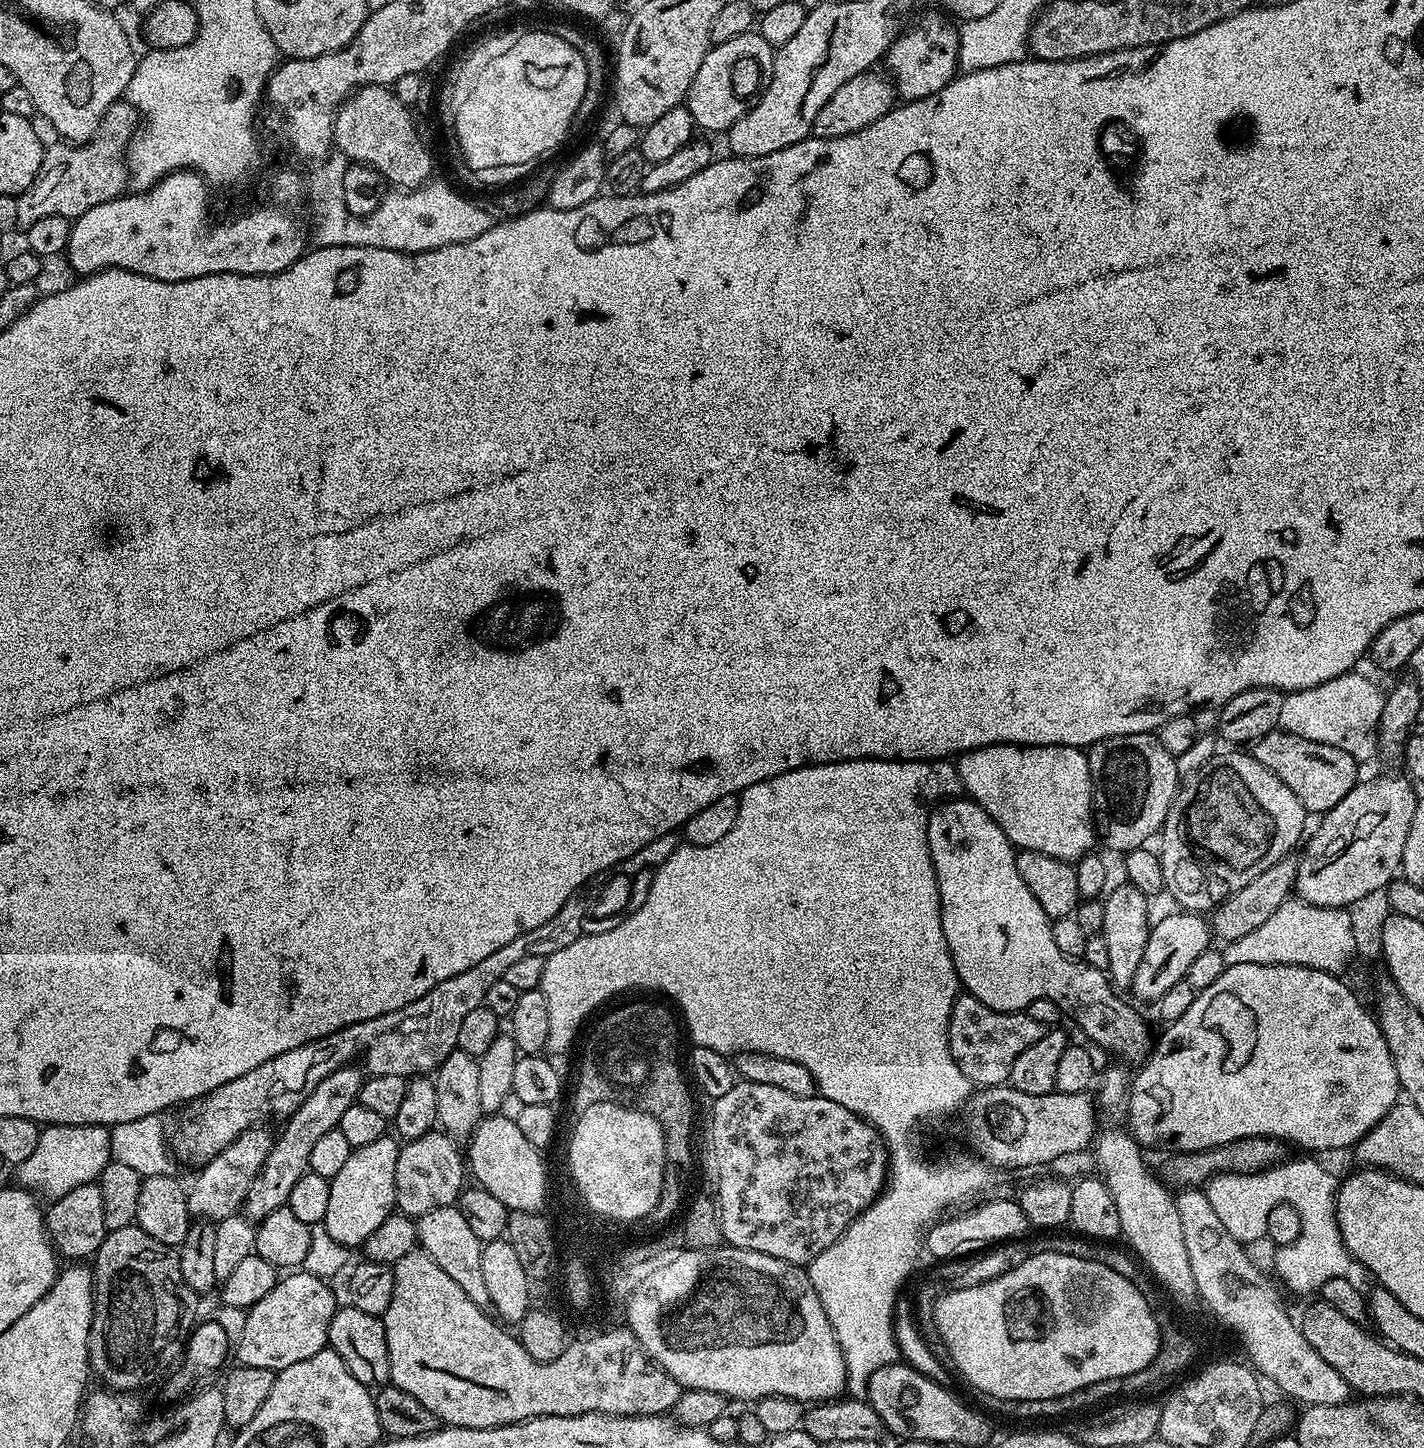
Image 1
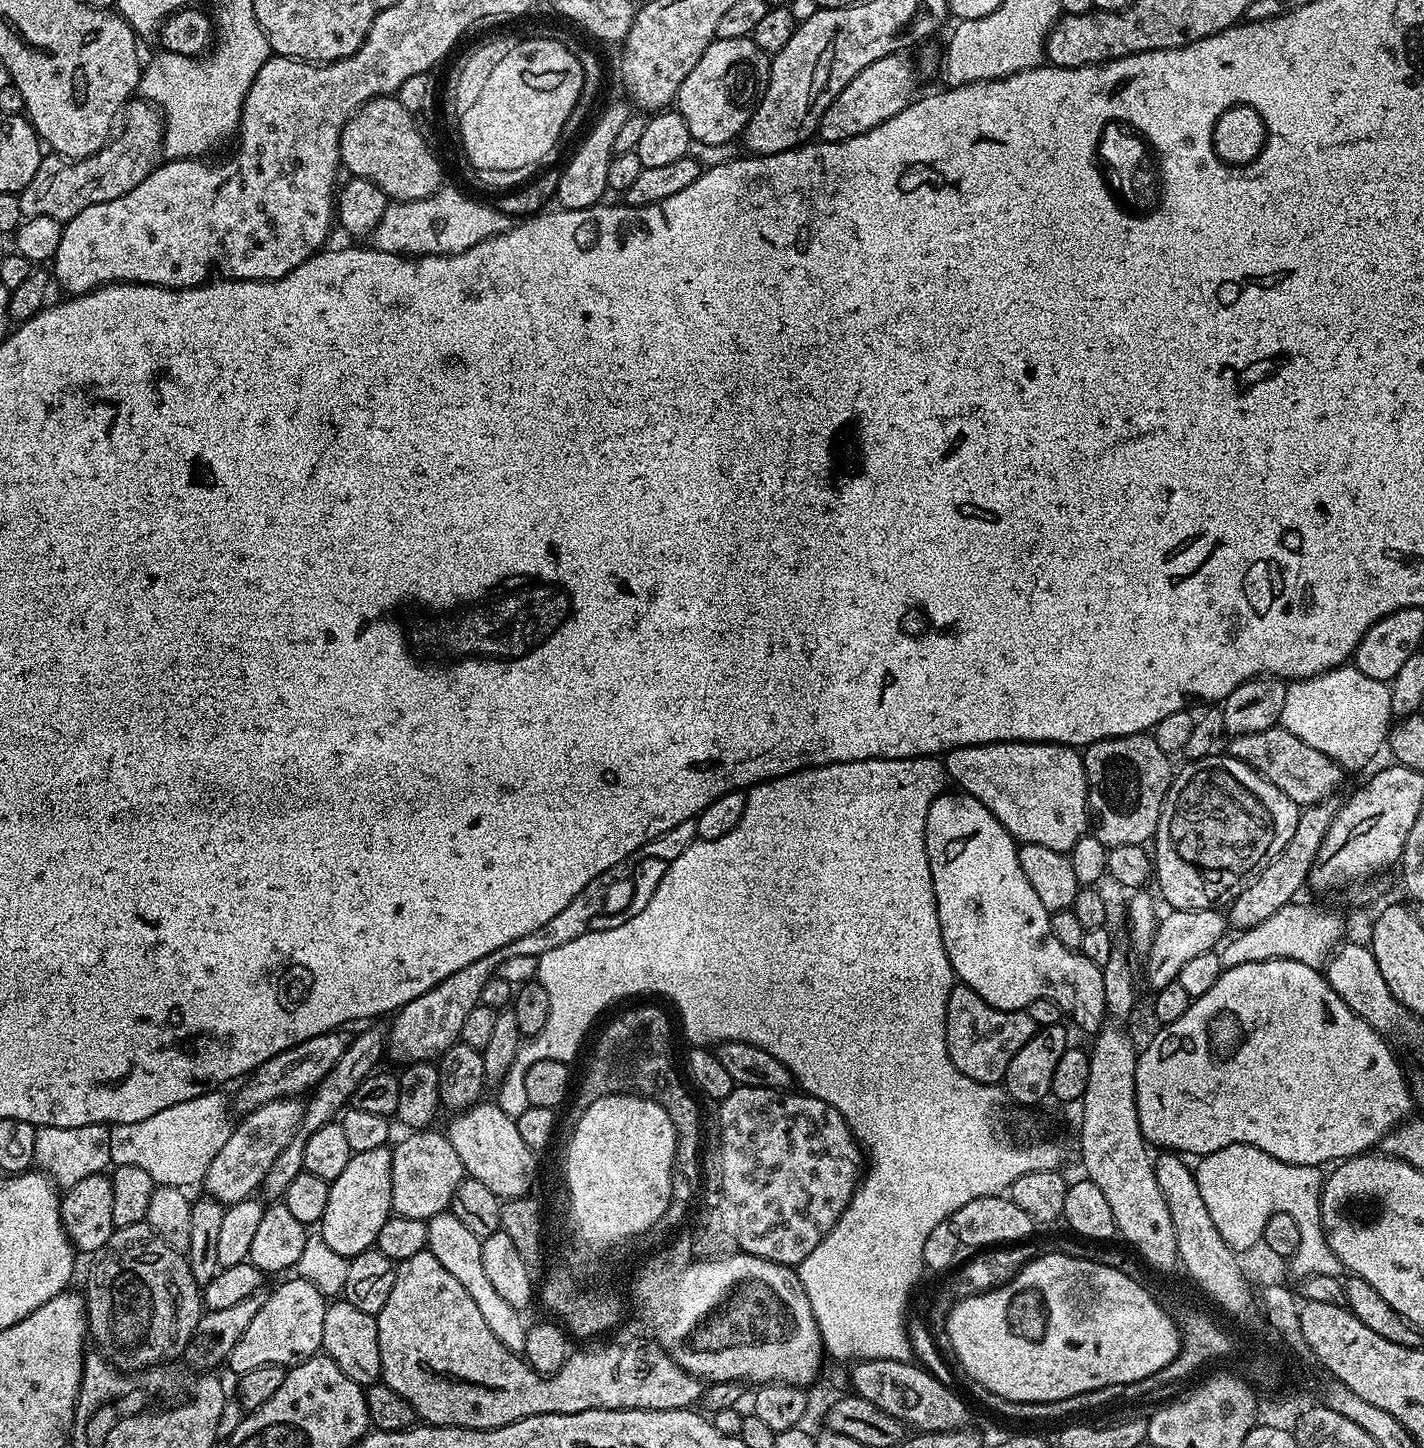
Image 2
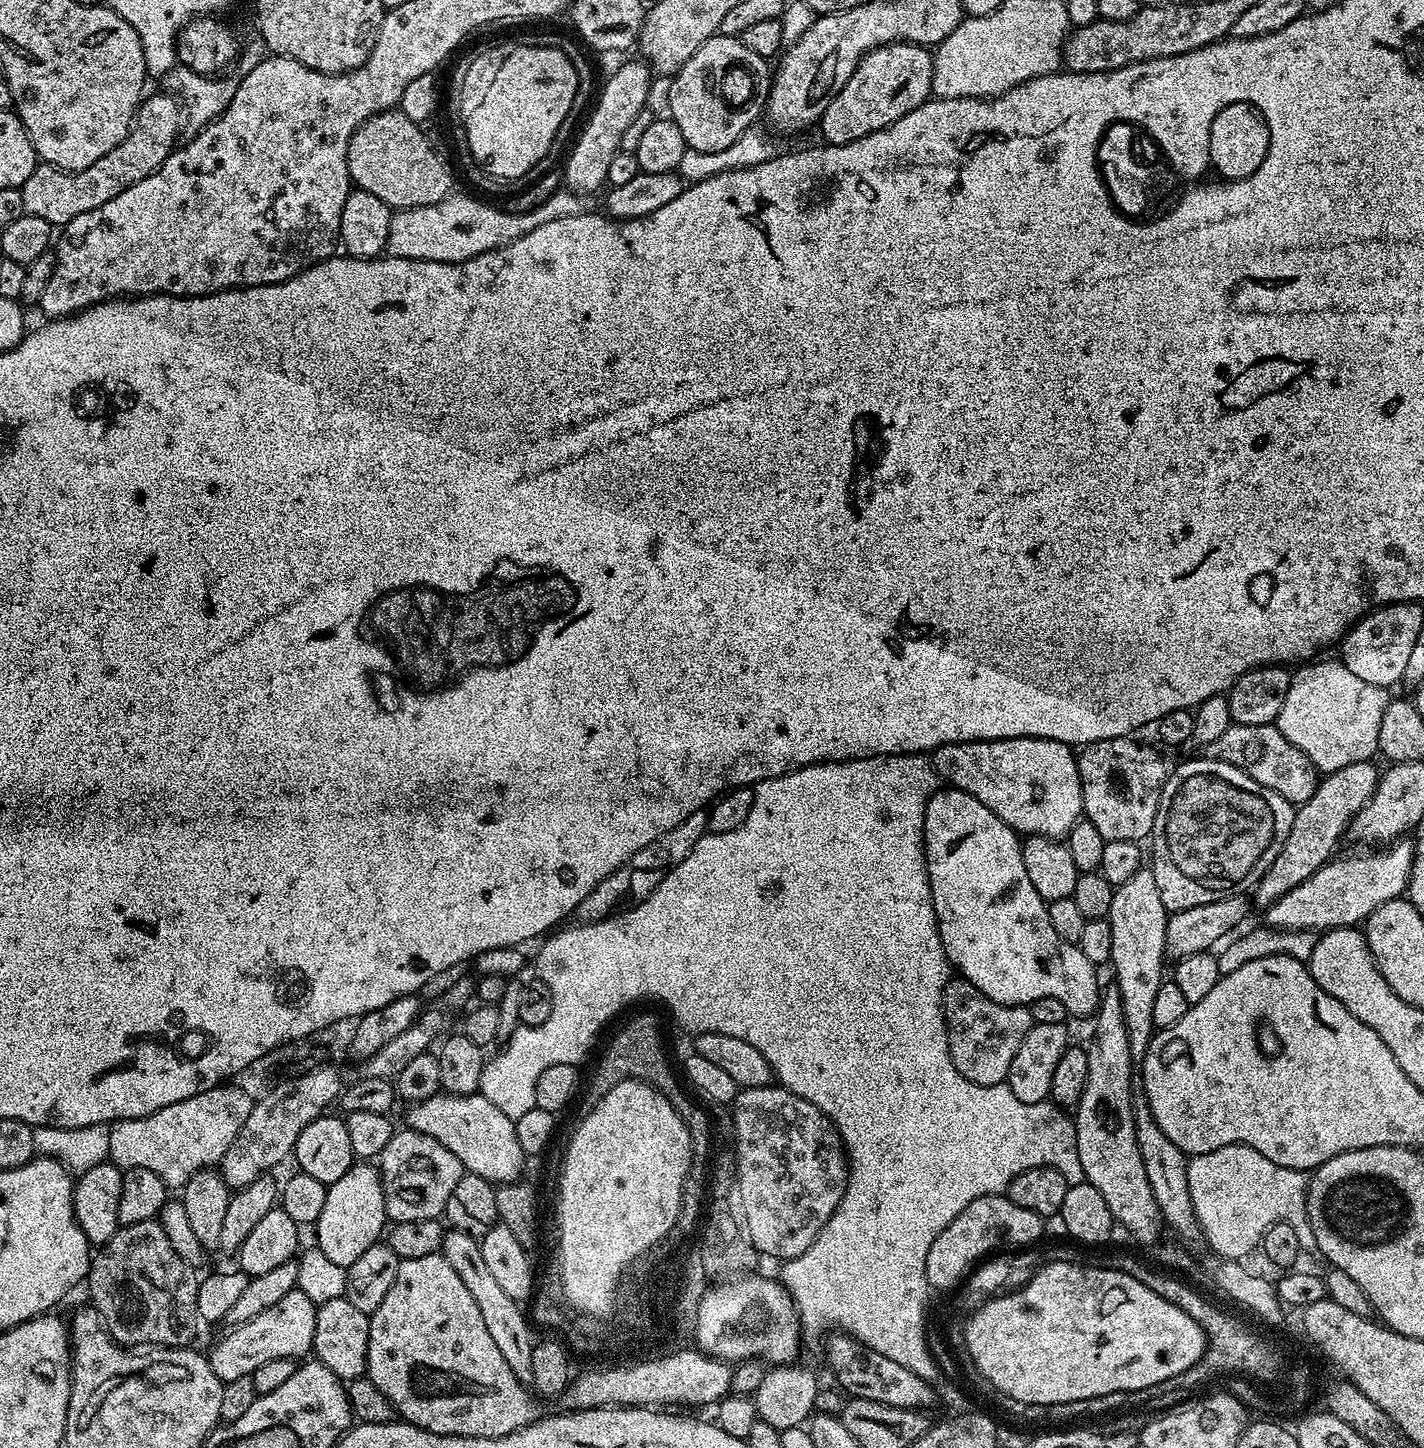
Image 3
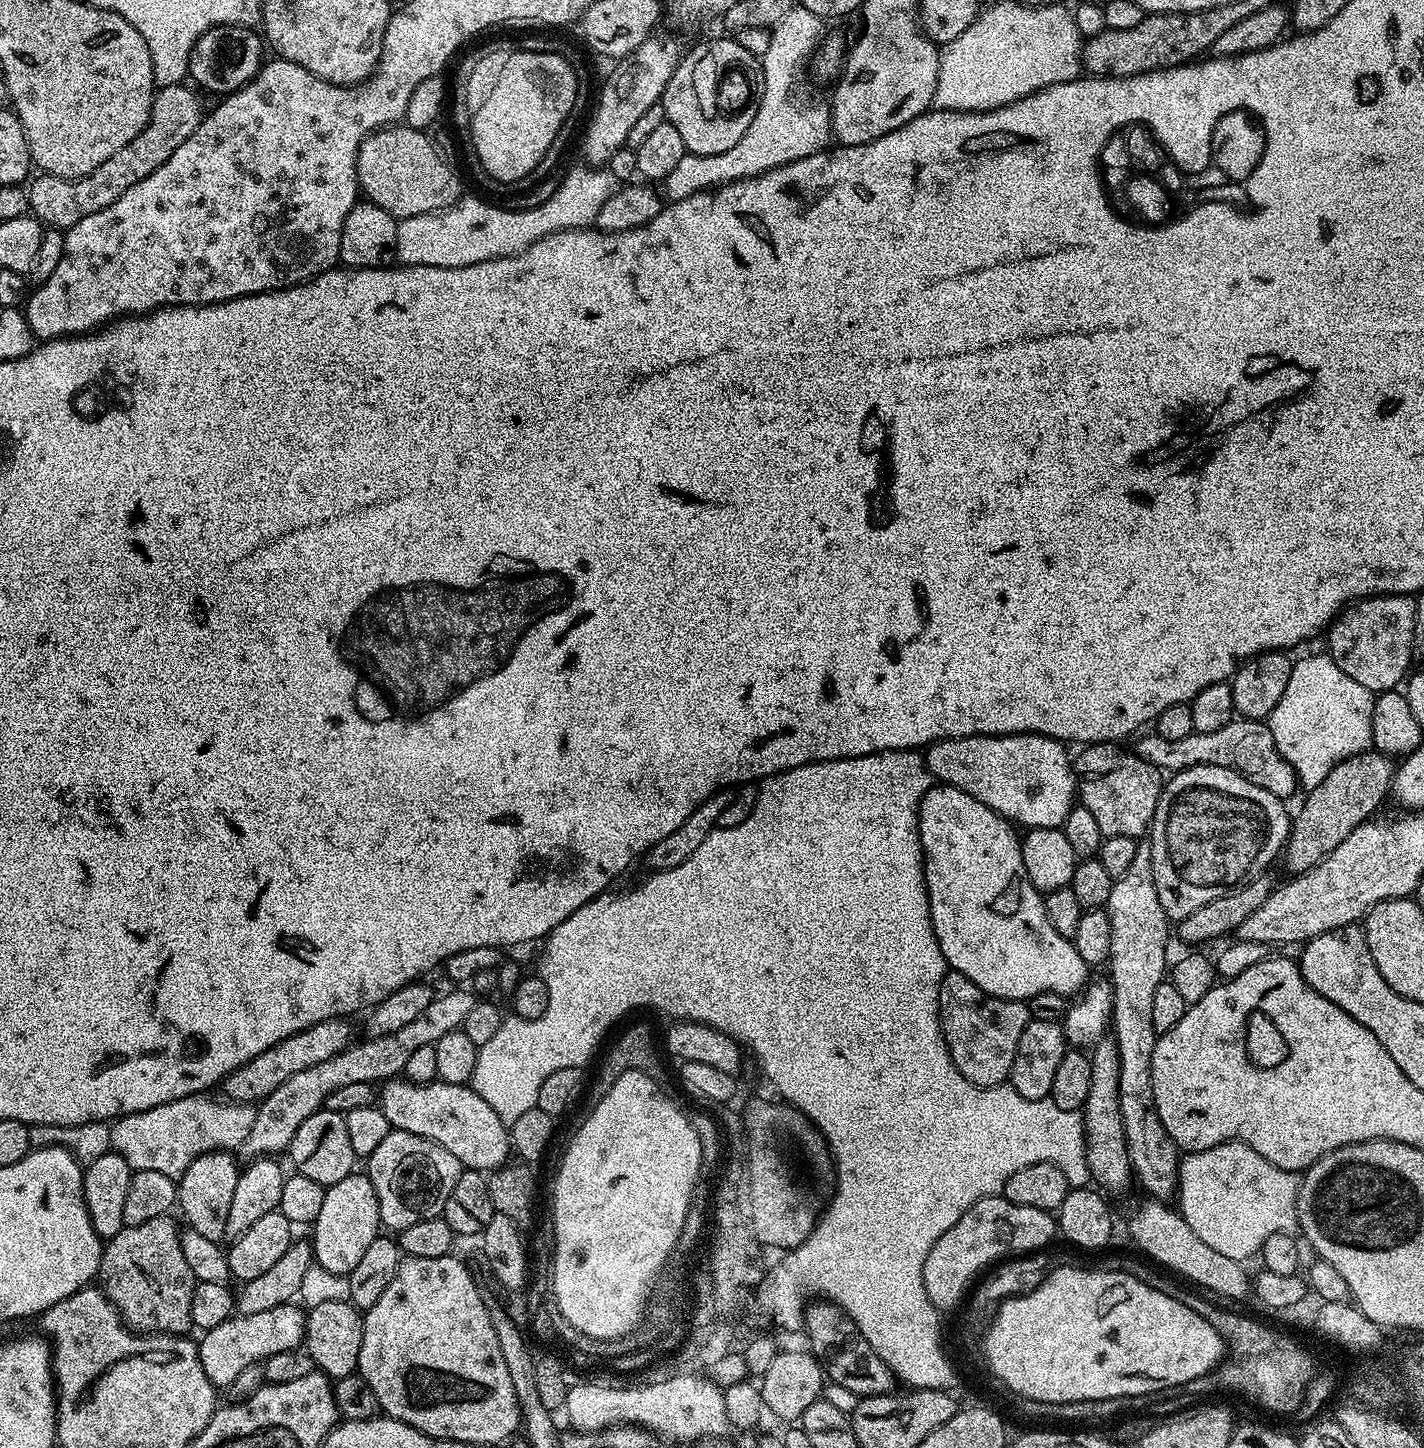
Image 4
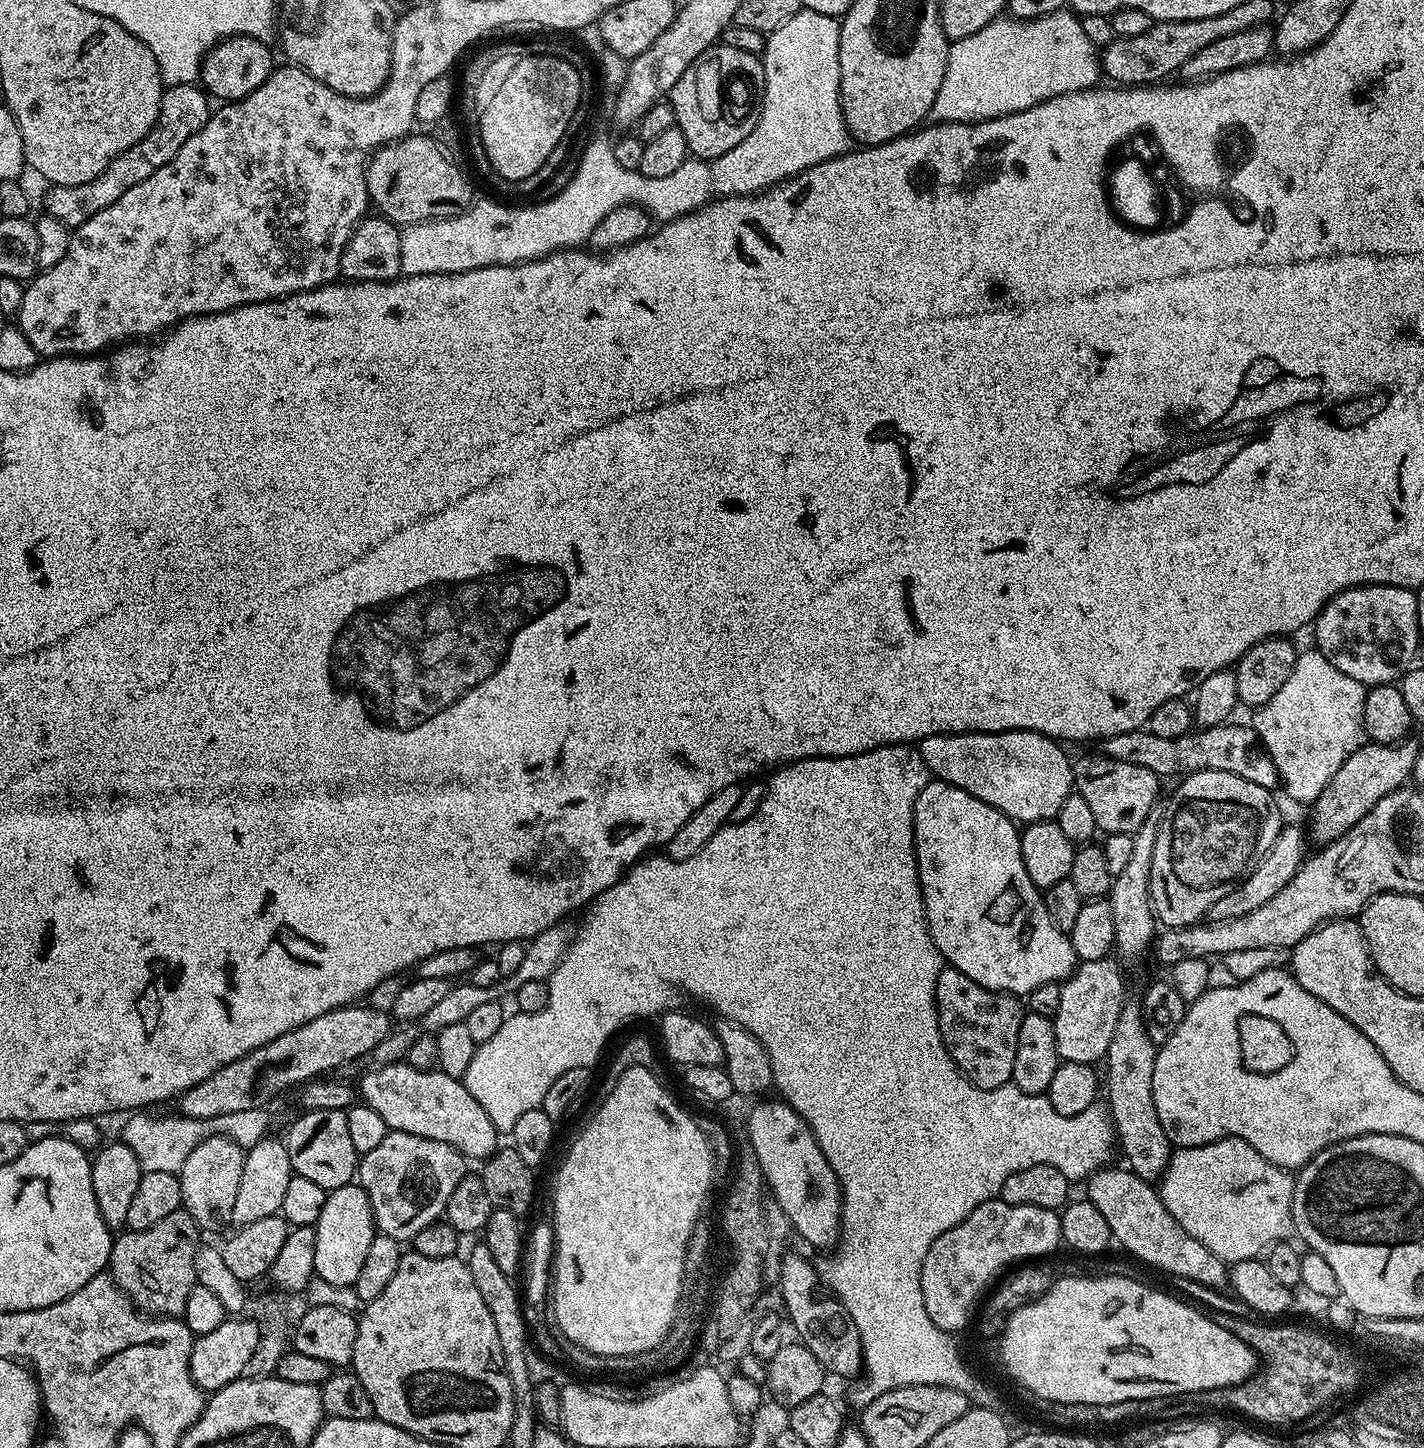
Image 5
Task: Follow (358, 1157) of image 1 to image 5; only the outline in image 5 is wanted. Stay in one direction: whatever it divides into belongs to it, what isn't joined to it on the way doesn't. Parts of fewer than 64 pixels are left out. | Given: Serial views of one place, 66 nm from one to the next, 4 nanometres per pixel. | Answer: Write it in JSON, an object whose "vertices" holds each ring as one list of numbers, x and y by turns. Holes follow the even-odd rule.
{"vertices":[[359,1183,338,1186,328,1192,326,1206,314,1225,316,1229,316,1249,314,1250,315,1277,331,1286,352,1288,362,1270,366,1250,377,1236,376,1219,370,1206,370,1198]]}

